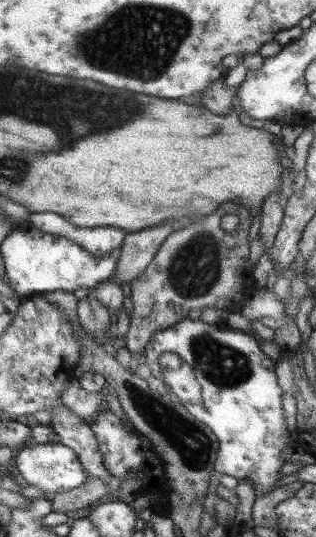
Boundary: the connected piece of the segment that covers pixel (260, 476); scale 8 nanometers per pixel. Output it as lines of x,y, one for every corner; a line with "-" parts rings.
186,318
166,329
156,330
150,336
148,343
143,347
140,359
150,368
150,375
154,379
163,382
161,369
157,359
161,353
170,352
182,358
194,372
196,382
200,387
202,405
182,403
187,413
199,423
206,425
218,441
216,460
213,471
230,475
236,481
249,479
252,481
252,489
256,495
270,493
280,478
279,471
282,465
282,449
288,446
289,437
286,434
284,423
284,411
282,411
282,391
277,385
275,366
268,360
258,347
254,336
246,331
232,329
222,331
212,324
204,323
200,319
190,320

